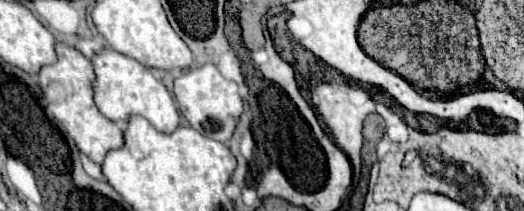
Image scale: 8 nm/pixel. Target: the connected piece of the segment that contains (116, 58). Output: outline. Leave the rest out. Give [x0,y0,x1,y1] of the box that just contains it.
[92,49,180,133]

